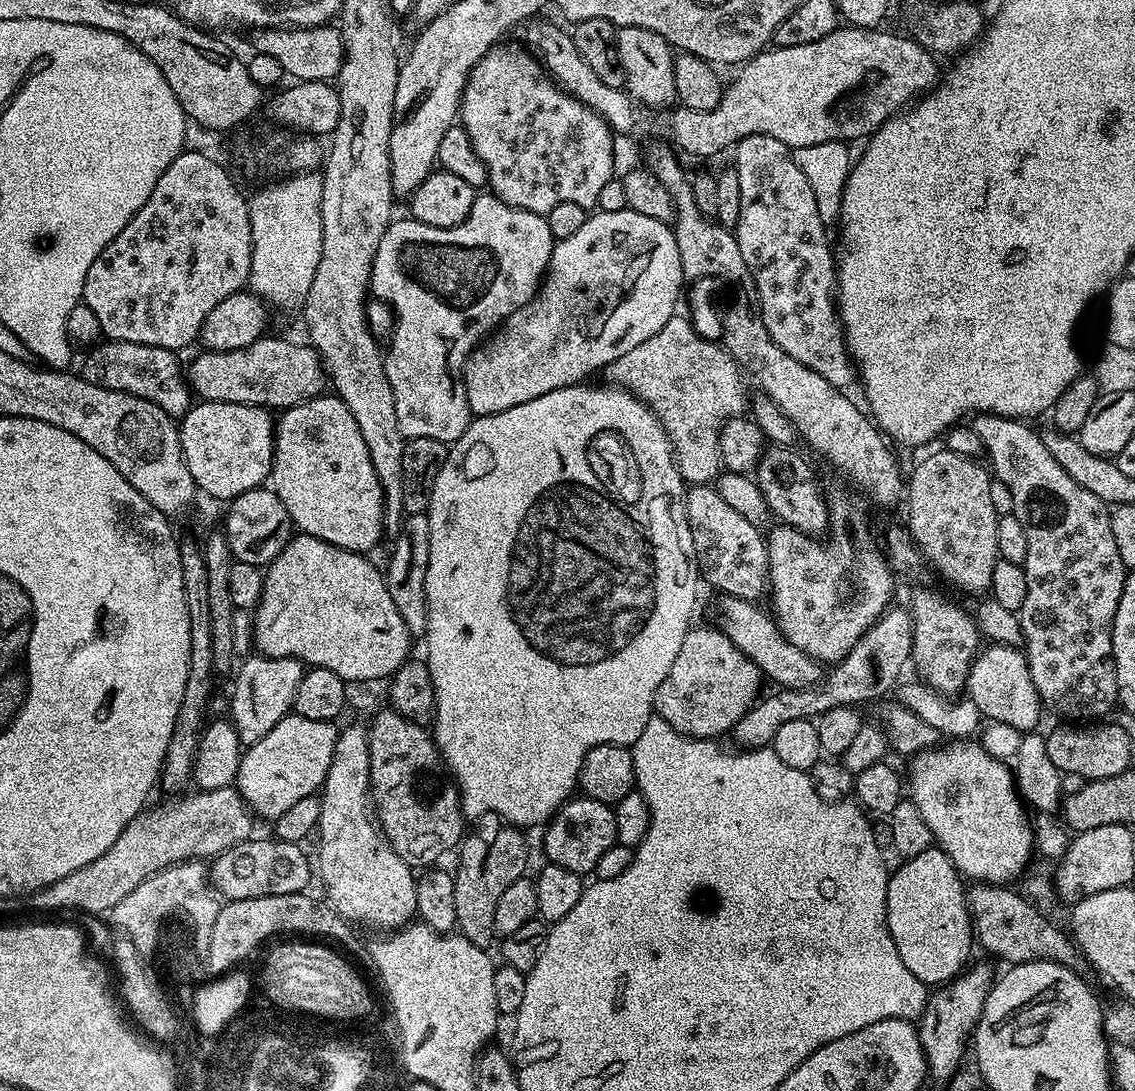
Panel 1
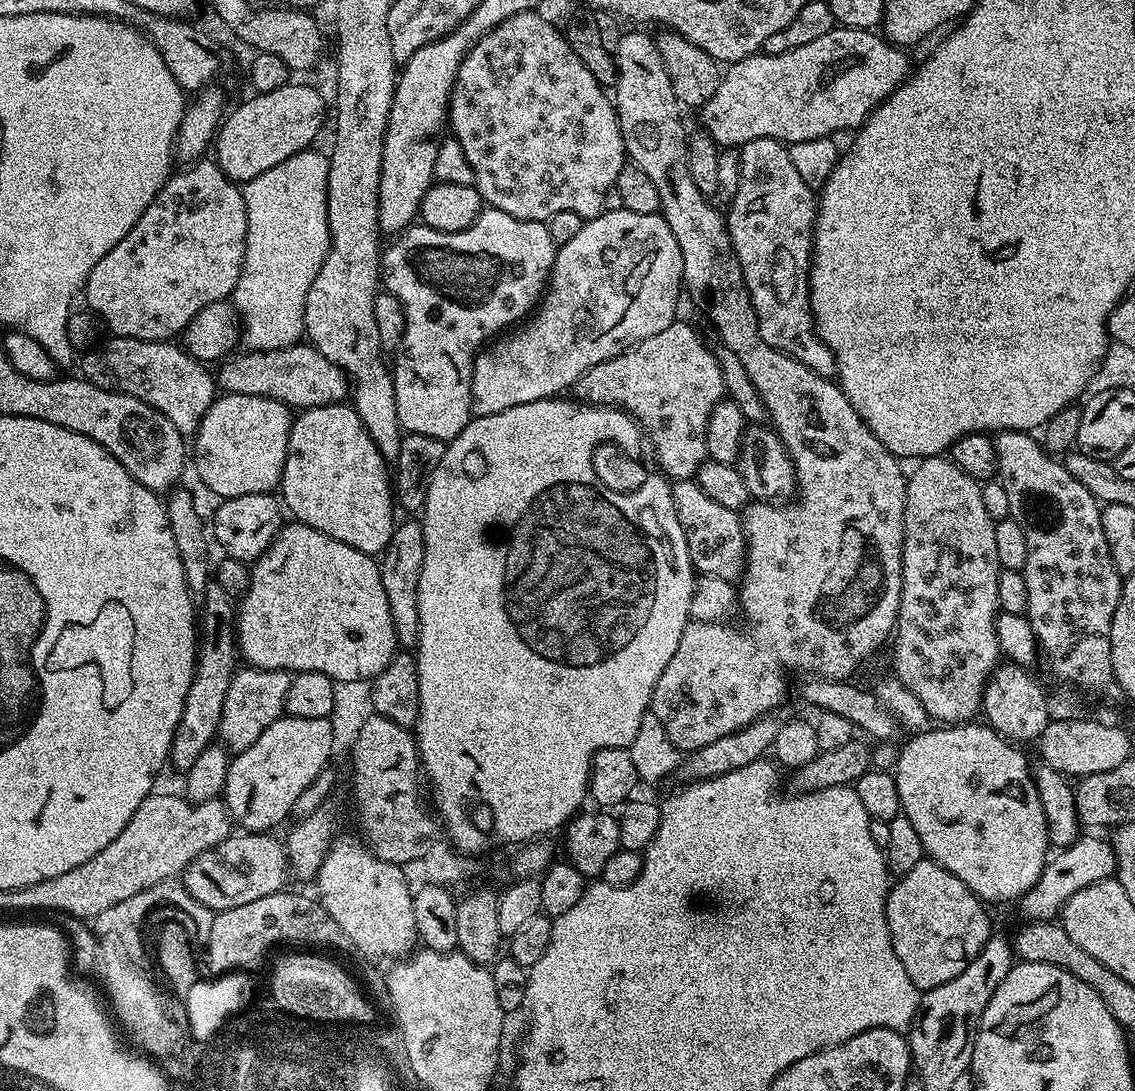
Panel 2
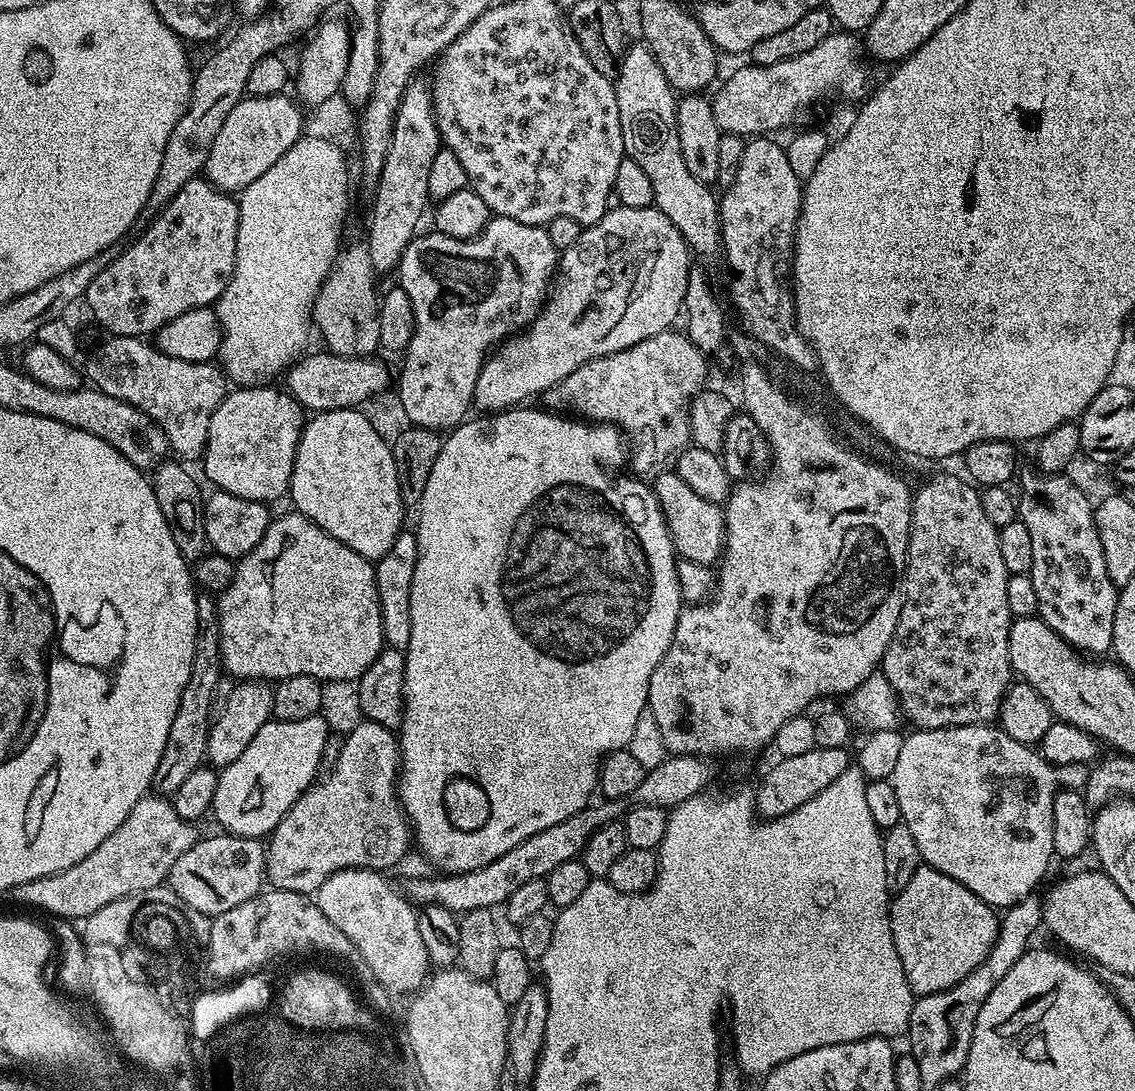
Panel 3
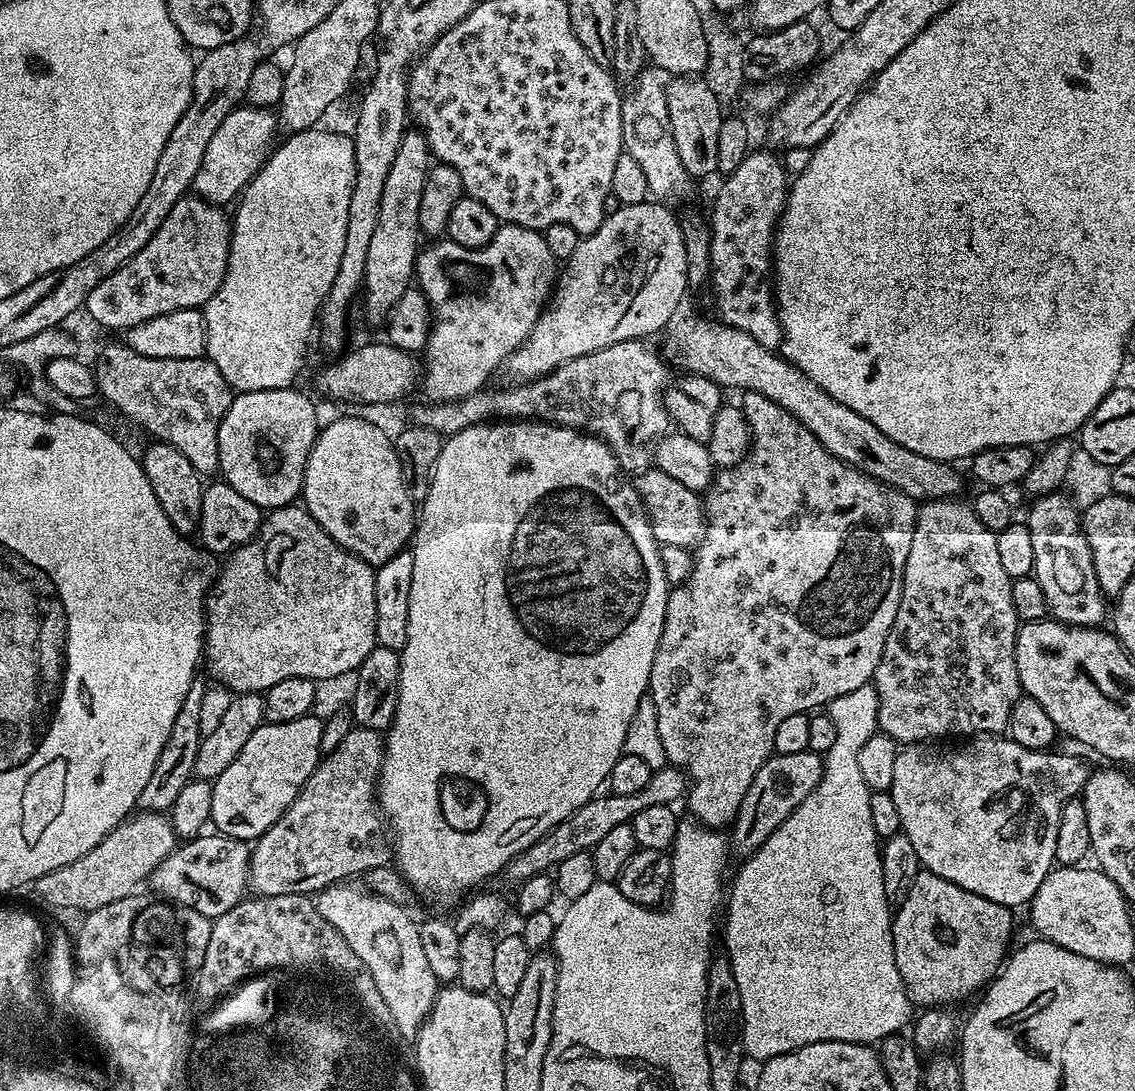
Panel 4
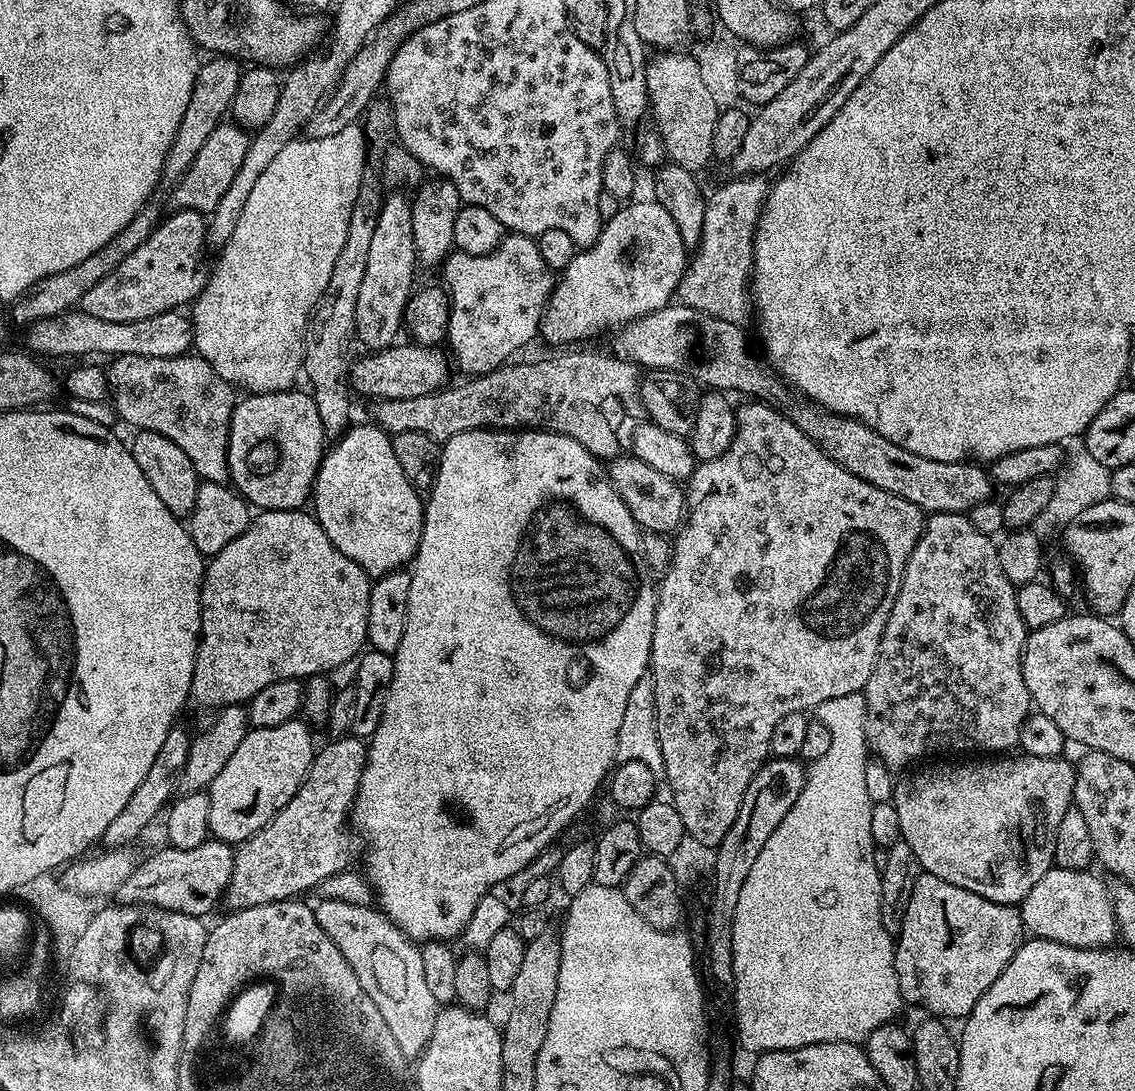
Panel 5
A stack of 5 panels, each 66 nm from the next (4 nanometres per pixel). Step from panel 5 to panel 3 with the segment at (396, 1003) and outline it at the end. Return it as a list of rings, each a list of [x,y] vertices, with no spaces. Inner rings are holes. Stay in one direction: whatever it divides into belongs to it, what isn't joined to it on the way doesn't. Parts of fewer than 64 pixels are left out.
[[[343,868],[314,893],[318,910],[354,942],[362,958],[374,970],[377,982],[393,994],[415,994],[430,975],[430,961],[422,934],[418,934],[418,912],[403,891],[387,880],[385,873],[371,868]]]

